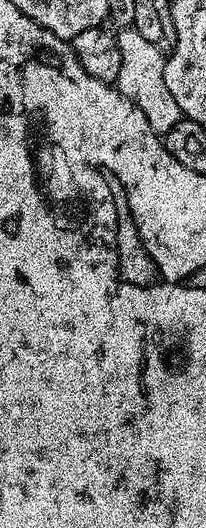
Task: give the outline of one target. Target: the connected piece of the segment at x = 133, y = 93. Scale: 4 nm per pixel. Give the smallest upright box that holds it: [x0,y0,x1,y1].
[114,26,182,134]

